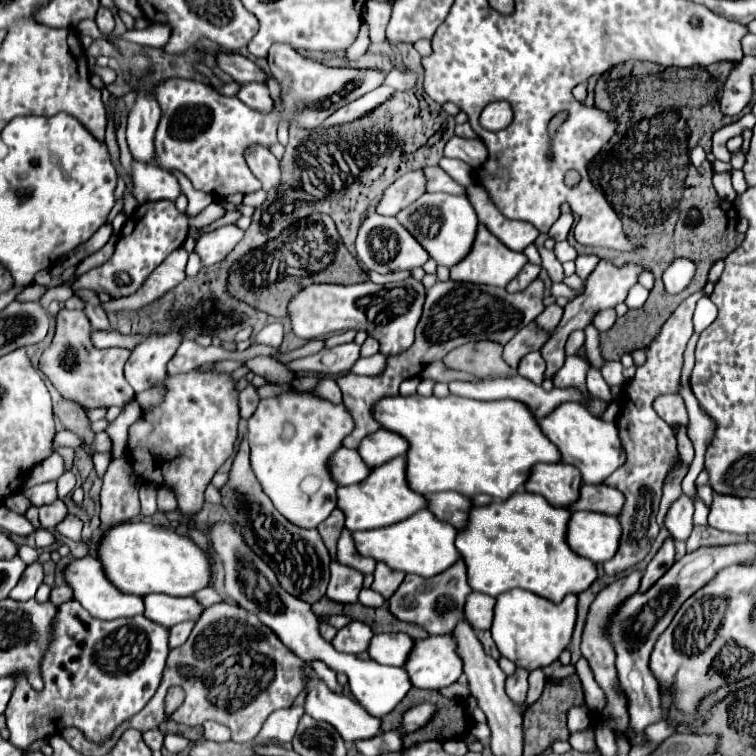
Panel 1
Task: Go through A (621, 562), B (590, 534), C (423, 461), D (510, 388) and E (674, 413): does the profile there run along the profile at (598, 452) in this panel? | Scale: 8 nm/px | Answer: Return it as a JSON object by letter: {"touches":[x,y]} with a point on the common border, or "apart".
{"A":{"touches":[622,450]},"B":"apart","C":{"touches":[549,440]},"D":{"touches":[562,403]},"E":"apart"}

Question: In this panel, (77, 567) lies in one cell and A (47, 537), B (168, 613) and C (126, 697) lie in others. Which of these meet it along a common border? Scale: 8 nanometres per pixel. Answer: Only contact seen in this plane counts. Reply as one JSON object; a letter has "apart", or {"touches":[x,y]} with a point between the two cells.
{"A":"apart","B":{"touches":[142,605]},"C":{"touches":[98,617]}}

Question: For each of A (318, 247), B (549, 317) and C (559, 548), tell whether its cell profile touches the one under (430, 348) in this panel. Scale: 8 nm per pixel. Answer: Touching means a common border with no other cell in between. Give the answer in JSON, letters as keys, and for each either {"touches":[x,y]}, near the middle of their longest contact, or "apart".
{"A":"apart","B":{"touches":[539,314]},"C":"apart"}

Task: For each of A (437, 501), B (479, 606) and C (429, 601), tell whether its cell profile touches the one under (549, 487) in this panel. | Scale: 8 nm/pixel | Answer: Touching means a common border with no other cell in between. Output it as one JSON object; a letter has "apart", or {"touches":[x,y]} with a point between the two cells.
{"A":"apart","B":"apart","C":"apart"}

